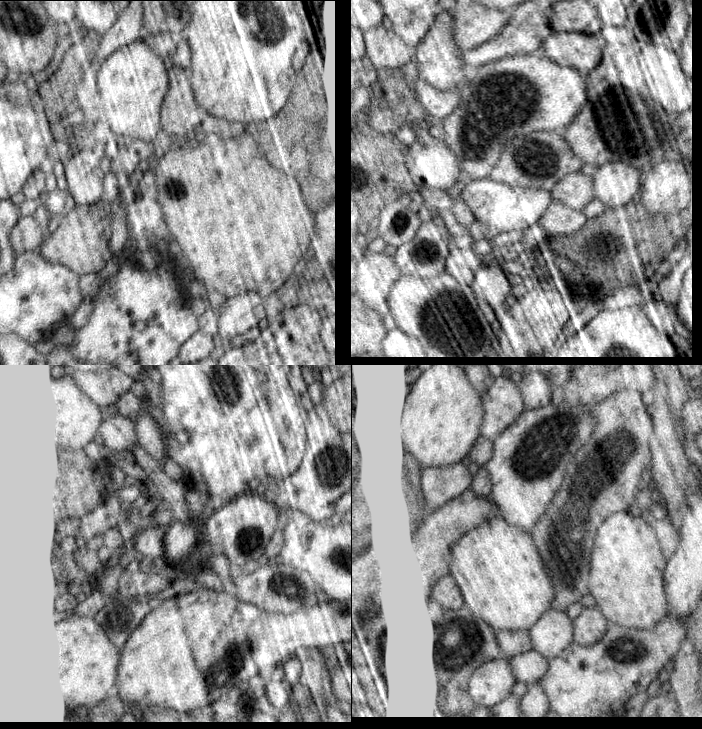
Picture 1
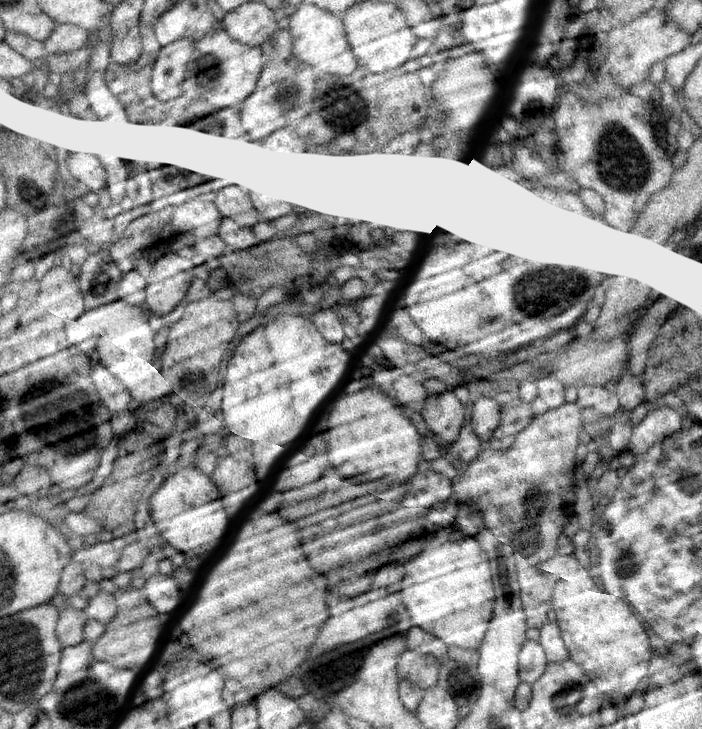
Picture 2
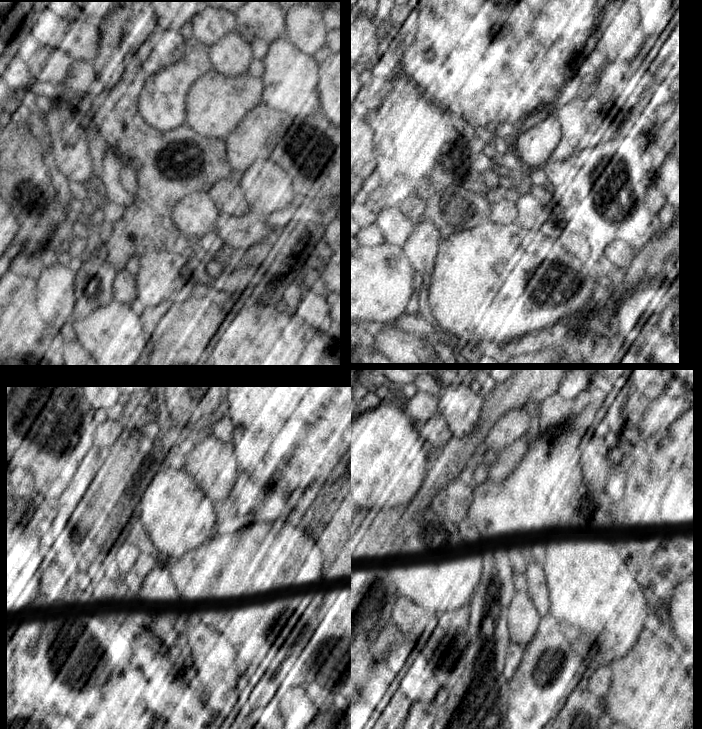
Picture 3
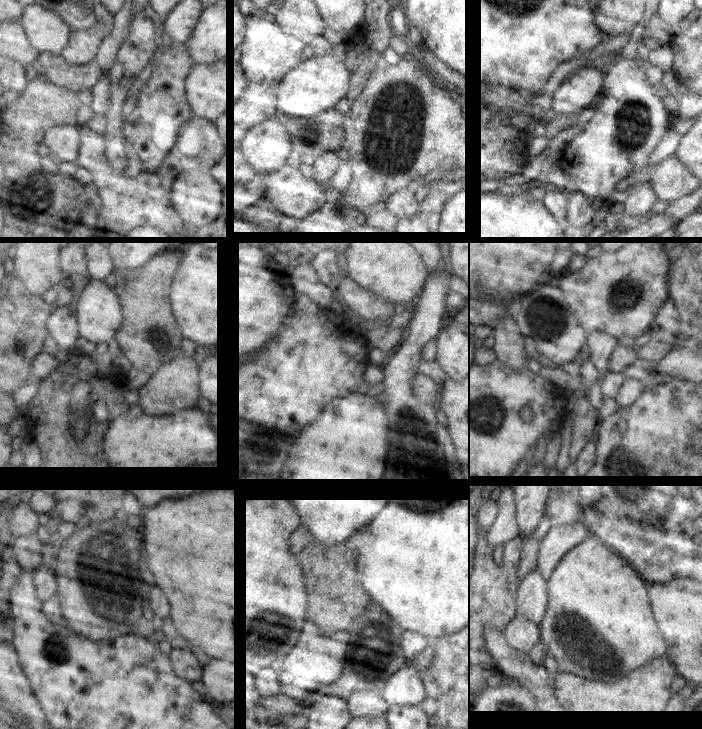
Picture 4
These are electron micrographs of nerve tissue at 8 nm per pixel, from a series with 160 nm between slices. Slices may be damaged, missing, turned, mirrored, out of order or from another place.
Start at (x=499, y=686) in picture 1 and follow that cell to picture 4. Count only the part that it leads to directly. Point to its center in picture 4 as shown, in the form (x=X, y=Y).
(x=405, y=690)

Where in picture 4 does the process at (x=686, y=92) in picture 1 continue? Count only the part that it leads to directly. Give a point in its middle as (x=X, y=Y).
(x=267, y=53)

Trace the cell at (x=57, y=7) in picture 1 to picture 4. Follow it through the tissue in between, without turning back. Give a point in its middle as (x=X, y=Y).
(x=64, y=325)

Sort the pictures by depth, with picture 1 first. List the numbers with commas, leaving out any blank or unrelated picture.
1, 2, 3, 4

